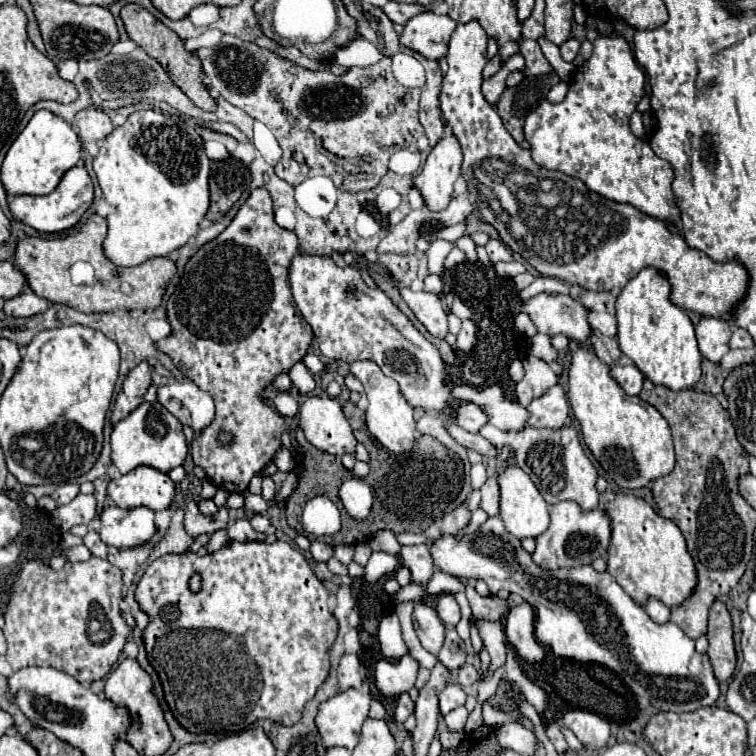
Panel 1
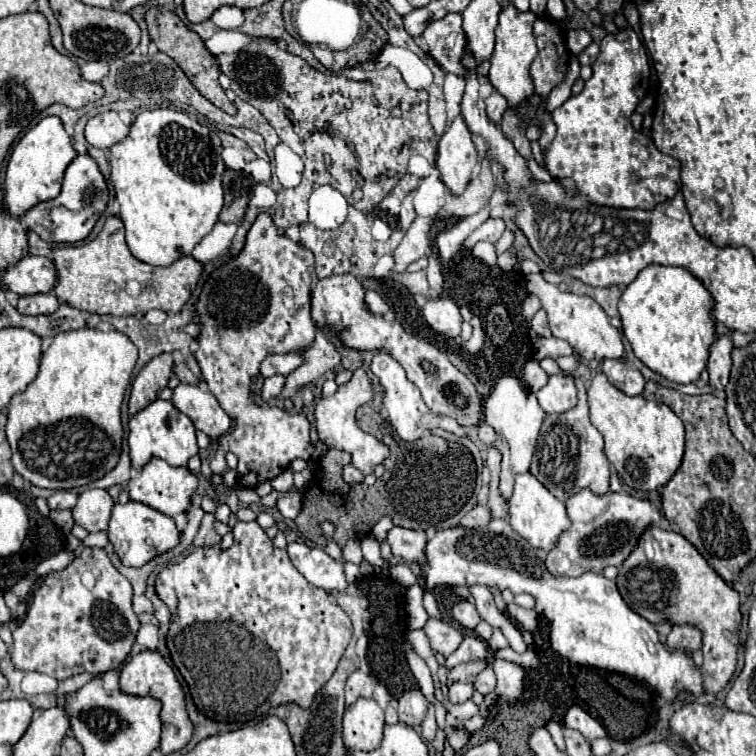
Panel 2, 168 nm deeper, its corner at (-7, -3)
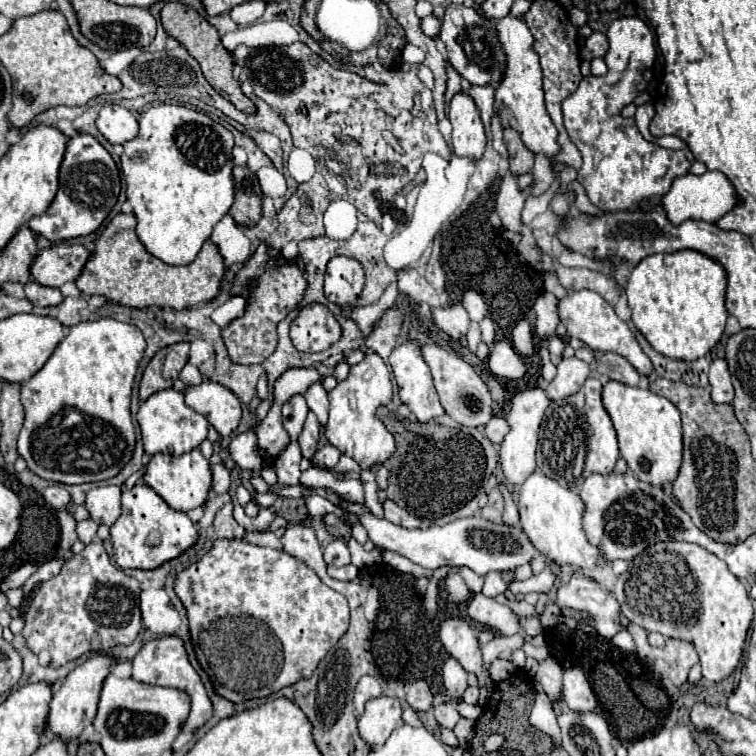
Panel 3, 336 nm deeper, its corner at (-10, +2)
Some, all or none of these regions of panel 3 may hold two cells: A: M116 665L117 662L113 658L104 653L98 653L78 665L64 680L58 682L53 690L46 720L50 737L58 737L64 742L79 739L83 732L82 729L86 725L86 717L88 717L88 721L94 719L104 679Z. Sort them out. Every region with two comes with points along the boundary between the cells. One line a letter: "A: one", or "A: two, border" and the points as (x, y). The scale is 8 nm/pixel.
A: one

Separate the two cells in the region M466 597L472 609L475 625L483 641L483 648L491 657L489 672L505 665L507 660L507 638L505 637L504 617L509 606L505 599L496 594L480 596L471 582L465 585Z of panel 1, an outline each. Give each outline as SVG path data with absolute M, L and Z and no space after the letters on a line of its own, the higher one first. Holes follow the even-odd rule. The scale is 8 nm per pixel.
M471 582L465 585L466 597L472 609L474 620L488 619L489 621L502 620L506 616L509 606L505 599L497 597L496 594L480 596Z
M475 620L478 633L483 641L483 648L491 657L489 672L496 671L505 665L507 660L507 638L505 637L504 621Z

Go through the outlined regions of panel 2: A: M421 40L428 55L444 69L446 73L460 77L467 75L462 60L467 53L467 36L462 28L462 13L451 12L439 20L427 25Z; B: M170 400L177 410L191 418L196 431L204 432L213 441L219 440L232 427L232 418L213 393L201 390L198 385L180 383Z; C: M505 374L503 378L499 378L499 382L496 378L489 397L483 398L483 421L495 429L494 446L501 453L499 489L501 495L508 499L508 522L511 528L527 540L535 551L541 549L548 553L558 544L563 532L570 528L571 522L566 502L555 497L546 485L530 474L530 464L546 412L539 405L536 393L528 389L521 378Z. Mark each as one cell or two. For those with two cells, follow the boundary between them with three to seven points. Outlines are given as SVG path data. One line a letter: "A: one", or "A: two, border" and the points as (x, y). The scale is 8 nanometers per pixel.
A: one
B: one
C: two, border (529, 471), (520, 472), (514, 478), (509, 499)

